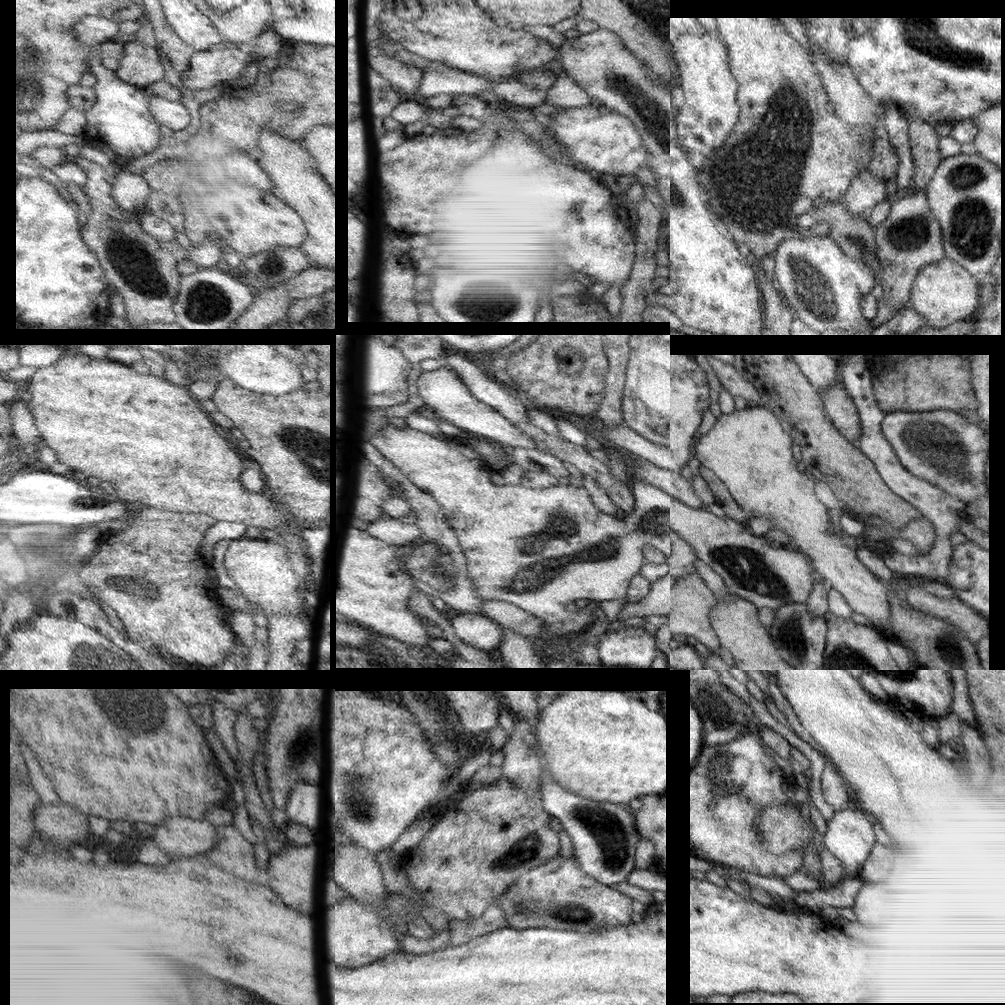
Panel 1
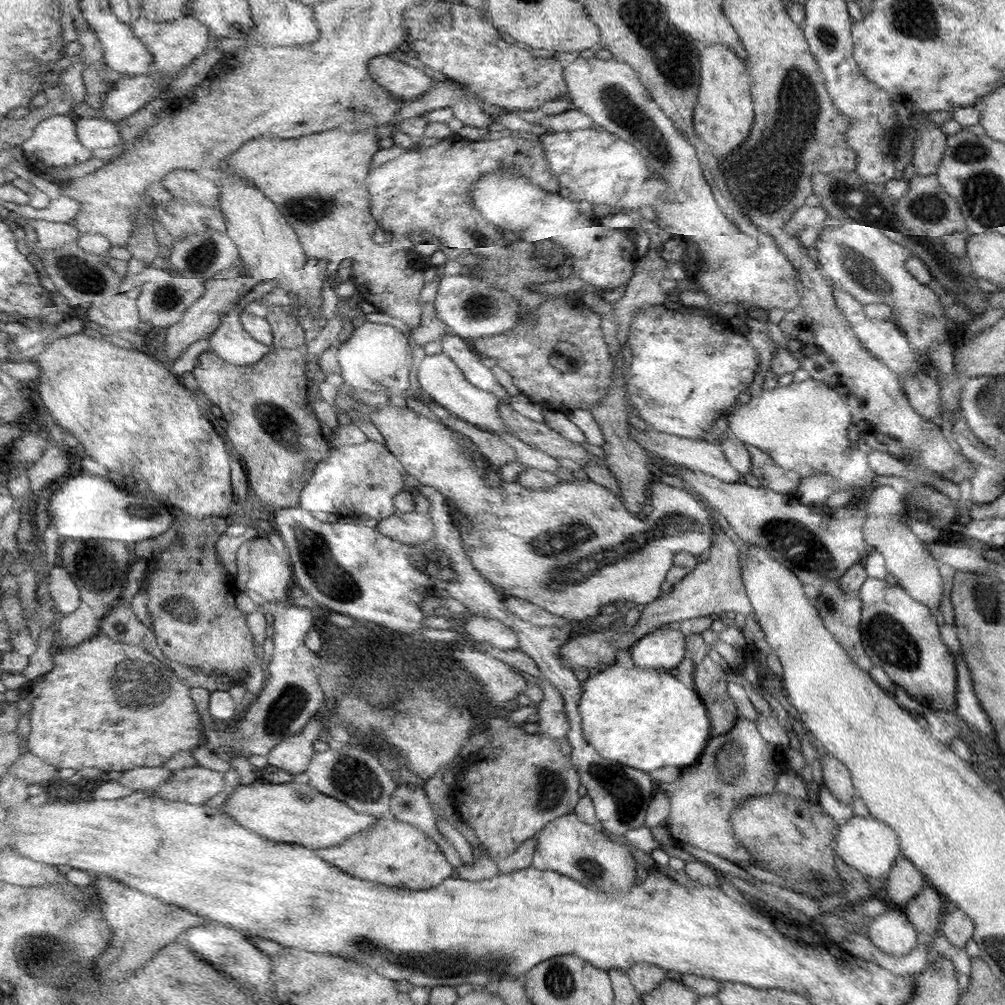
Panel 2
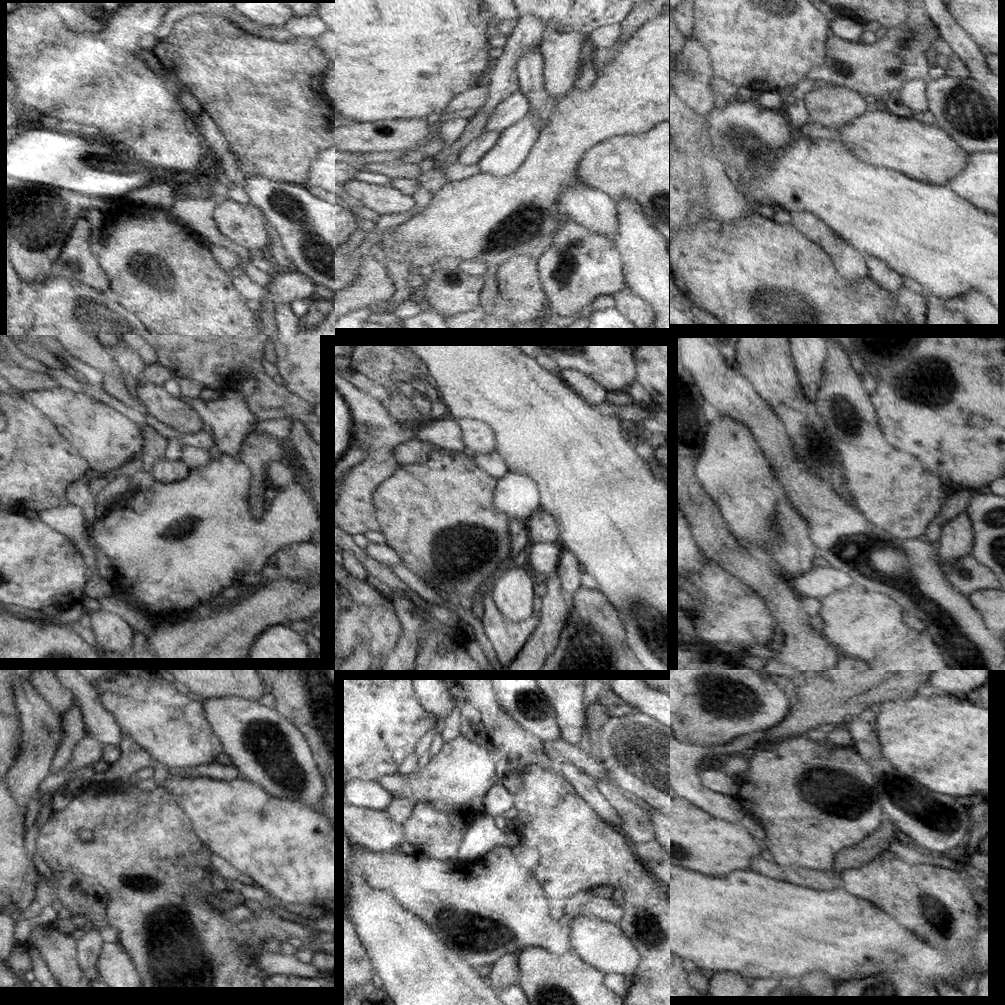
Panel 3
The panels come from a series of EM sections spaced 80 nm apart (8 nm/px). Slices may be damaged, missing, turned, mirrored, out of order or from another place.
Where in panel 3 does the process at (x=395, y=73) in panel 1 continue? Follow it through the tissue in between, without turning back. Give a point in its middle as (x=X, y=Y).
(x=45, y=680)

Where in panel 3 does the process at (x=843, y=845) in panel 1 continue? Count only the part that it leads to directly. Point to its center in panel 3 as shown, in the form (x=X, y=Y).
(x=515, y=497)

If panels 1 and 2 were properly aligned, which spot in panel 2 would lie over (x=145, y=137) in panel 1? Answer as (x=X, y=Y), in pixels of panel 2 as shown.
(x=80, y=159)

